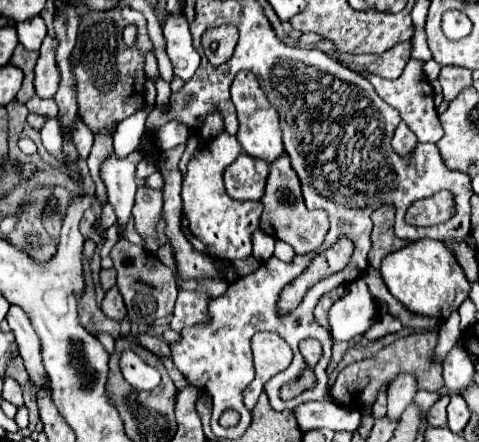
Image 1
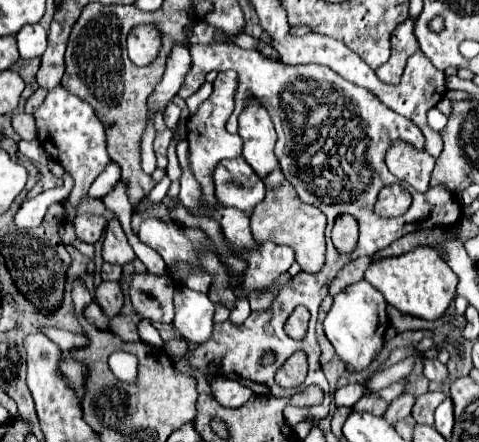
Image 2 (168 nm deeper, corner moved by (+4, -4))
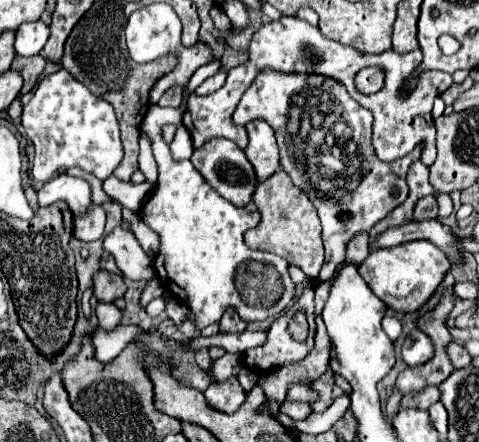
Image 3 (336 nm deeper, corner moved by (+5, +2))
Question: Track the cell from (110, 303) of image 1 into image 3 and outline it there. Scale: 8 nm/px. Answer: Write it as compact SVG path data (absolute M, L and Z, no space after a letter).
M100 270L94 276L94 296L100 302L114 302L116 298L124 296L126 284L120 274L112 274L108 270Z

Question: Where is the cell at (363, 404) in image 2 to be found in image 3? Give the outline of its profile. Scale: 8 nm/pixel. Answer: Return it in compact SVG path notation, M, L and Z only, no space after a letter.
M428 386L412 396L404 396L402 398L402 408L418 408L418 410L428 410L434 402L440 400L440 390L438 386Z

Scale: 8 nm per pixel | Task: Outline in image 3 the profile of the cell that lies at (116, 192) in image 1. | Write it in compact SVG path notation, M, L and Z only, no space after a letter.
M114 228L104 238L104 250L108 250L116 258L116 266L124 278L150 280L156 274L152 258L142 250L136 236L128 230Z

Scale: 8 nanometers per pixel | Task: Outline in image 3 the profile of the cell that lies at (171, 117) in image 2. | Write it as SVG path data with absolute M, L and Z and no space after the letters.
M174 86L174 88L168 88L164 92L164 96L160 98L160 106L180 106L182 104L182 94L184 94L184 88L182 86Z

